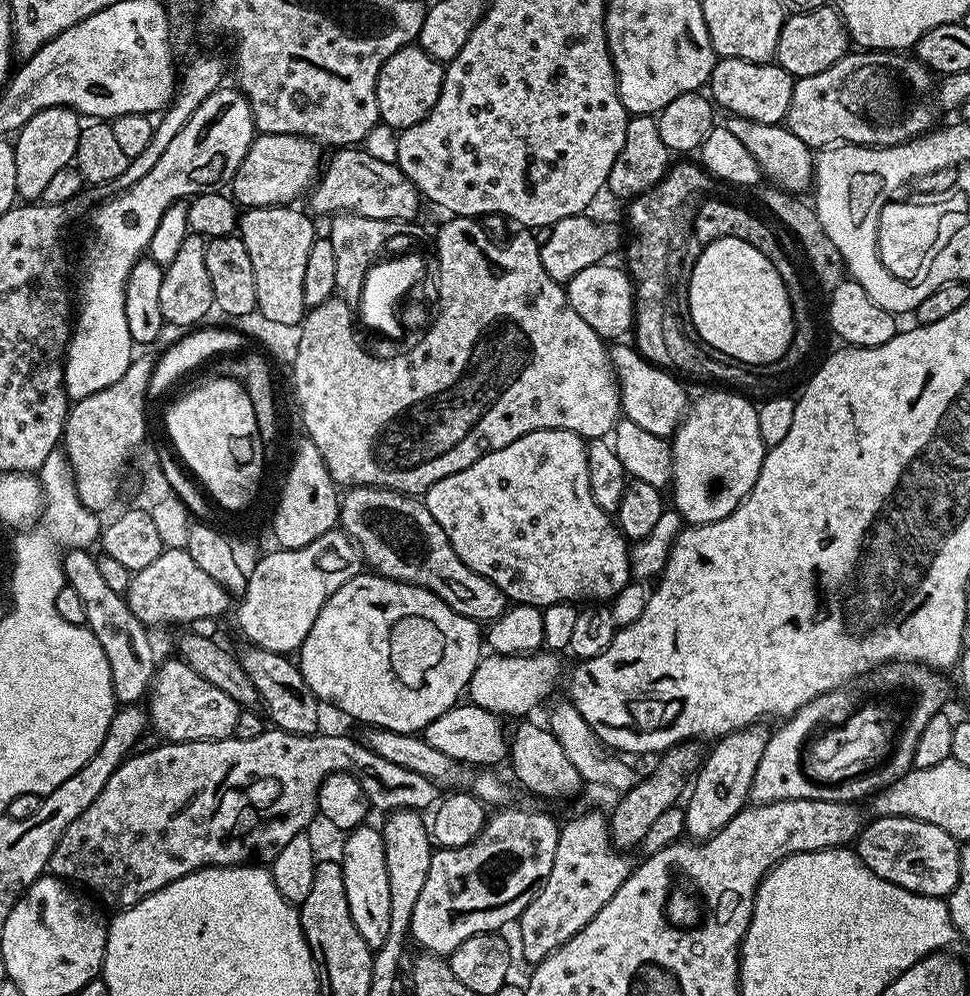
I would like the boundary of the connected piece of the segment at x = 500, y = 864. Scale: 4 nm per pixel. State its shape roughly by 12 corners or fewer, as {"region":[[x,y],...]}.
{"region":[[504,806],[433,851],[411,939],[448,958],[519,921],[559,823]]}

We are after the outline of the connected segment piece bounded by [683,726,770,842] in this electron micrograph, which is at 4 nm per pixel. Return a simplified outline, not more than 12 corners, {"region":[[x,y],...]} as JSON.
{"region":[[740,728],[703,757],[683,805],[693,841],[749,803],[769,729]]}

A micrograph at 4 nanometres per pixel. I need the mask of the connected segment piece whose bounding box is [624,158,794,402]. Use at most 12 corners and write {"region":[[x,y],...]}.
{"region":[[673,163],[628,208],[634,347],[756,402],[794,373],[709,348],[688,313],[692,223],[714,185]]}

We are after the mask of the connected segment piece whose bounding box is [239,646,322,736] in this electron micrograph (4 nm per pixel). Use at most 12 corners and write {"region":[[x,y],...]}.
{"region":[[245,647],[242,670],[281,732],[310,736],[321,701],[283,652]]}

